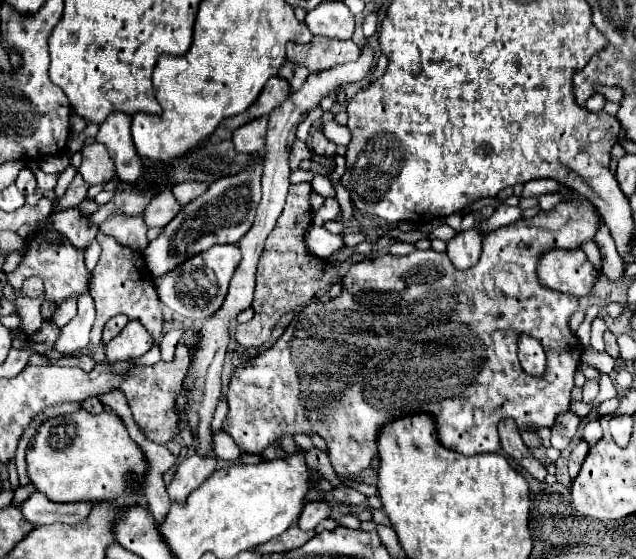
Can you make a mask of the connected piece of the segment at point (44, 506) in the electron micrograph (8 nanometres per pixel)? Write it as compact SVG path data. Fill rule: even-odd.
M34 491L20 505L20 511L24 519L34 525L52 525L52 523L76 525L88 517L92 507L94 503L52 503L42 493Z

